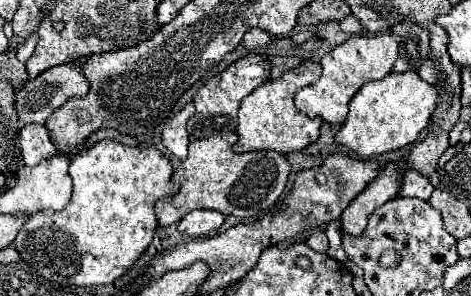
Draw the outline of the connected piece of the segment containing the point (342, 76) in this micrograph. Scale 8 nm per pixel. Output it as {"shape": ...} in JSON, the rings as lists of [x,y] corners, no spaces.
{"shape":[[[382,33],[382,35],[352,35],[348,41],[344,41],[342,45],[336,45],[330,53],[326,53],[320,59],[322,65],[322,75],[320,79],[310,85],[304,87],[302,91],[296,93],[294,103],[298,107],[298,111],[306,113],[308,117],[322,117],[328,123],[334,125],[342,125],[346,115],[348,115],[348,103],[350,99],[356,95],[356,91],[374,79],[384,79],[396,57],[398,57],[398,35],[394,33]]]}

